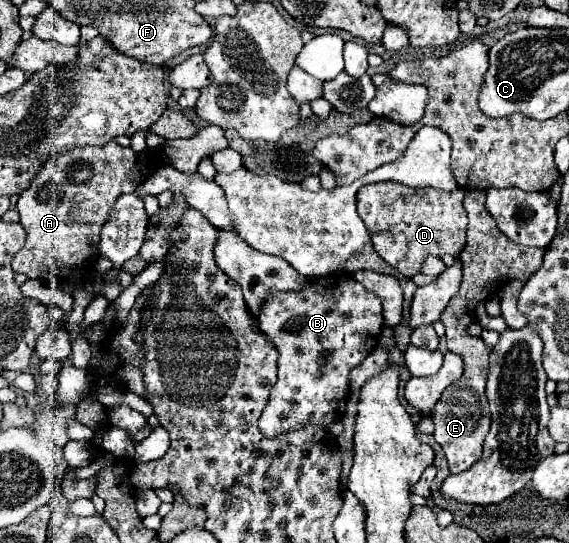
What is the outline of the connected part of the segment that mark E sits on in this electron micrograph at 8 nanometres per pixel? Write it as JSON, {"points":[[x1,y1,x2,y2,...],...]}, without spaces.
{"points":[[467,190,463,200,465,212,469,216,467,226,467,246,459,254,461,266,463,266,463,280,459,292,451,298,449,306,441,314,441,322,445,324,447,348,463,358,465,370,463,376,445,388,441,400,431,410,433,422,435,422,435,440,441,444,451,474,459,474,467,468,471,468,483,452,483,440,491,426,491,412,489,402,485,396,485,382,489,374,489,352,491,348,479,340,473,338,467,328,471,322,475,322,475,306,481,300,487,300,495,296,495,292,501,288,501,284,507,284,513,278,525,278,525,274,535,272,543,262,543,248,525,248,501,234,497,230,497,224,493,216,485,210,485,190]]}

